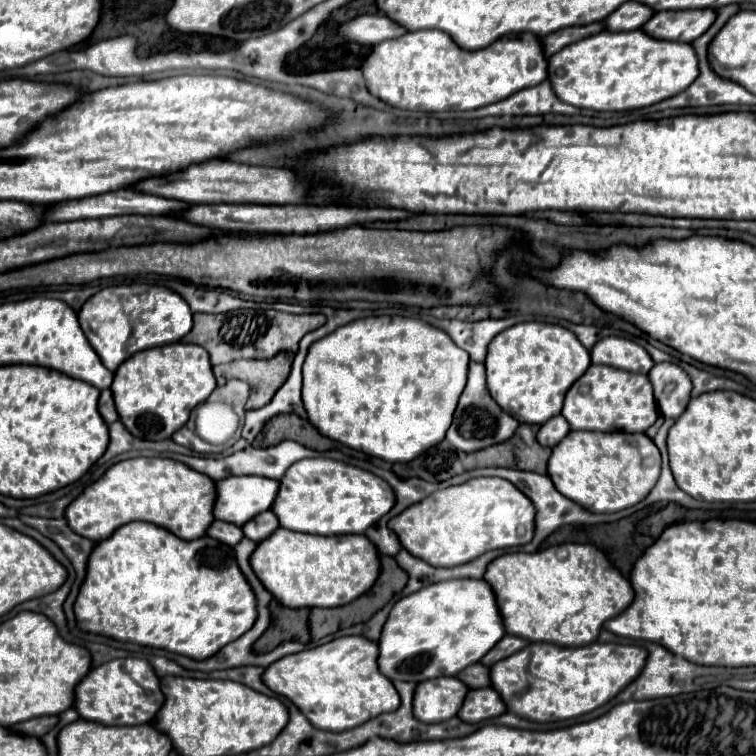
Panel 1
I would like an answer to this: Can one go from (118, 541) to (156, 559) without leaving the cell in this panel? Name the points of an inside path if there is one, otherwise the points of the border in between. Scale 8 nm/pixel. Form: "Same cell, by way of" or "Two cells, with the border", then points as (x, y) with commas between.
Same cell, by way of (152, 557)

